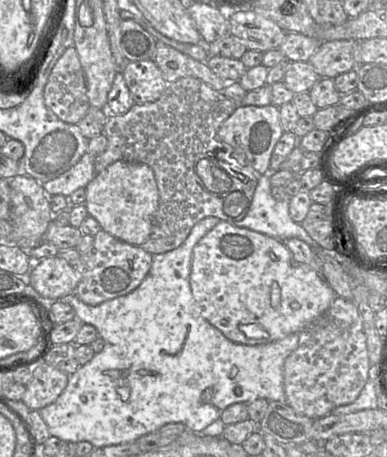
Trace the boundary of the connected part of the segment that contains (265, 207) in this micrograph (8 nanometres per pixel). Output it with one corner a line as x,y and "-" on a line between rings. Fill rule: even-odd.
269,174
259,176
248,213
233,225
248,228
281,241
298,238
312,249
318,248
318,244
301,223
292,220
289,214
289,200
278,201
271,195

